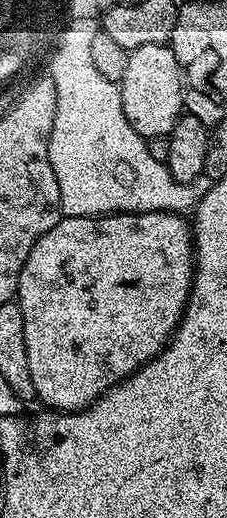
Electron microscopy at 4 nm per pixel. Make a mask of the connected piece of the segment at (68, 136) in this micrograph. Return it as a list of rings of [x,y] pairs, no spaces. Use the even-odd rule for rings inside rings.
[[[77,16],[70,26],[59,56],[71,60],[71,72],[65,68],[65,86],[59,88],[73,88],[75,84],[81,94],[60,94],[57,98],[65,100],[65,110],[55,108],[55,124],[49,141],[49,159],[55,180],[59,180],[62,215],[100,218],[102,214],[192,211],[199,200],[207,196],[211,179],[204,173],[194,182],[180,182],[171,176],[165,163],[153,159],[147,139],[131,128],[123,112],[120,85],[102,76],[91,61],[91,43],[99,32],[98,19]]]

